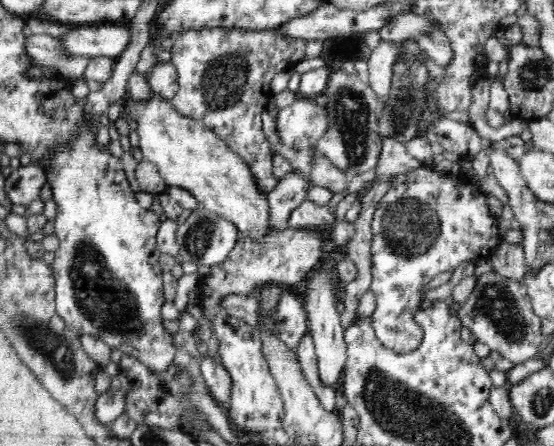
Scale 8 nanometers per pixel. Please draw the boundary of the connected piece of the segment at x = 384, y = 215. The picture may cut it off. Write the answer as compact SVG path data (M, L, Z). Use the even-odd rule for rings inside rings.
M419 166L414 168L411 172L405 173L404 175L396 175L395 178L391 181L391 186L389 190L383 195L383 198L380 199L375 212L373 213L373 218L371 221L371 244L370 251L372 254L372 282L371 290L374 292L375 297L377 298L377 308L374 314L371 316L371 322L373 329L375 330L377 339L387 347L387 349L394 351L396 354L407 354L415 349L422 343L424 334L426 333L423 325L418 324L414 320L415 314L421 310L420 304L424 300L424 289L427 286L427 282L431 282L435 276L439 276L441 272L447 272L447 270L453 271L461 262L476 262L481 258L488 259L491 254L498 249L498 246L502 243L498 219L491 214L489 206L485 204L485 192L481 192L481 187L479 182L475 182L470 176L465 177L449 177L447 175L441 175L431 168L426 166Z

